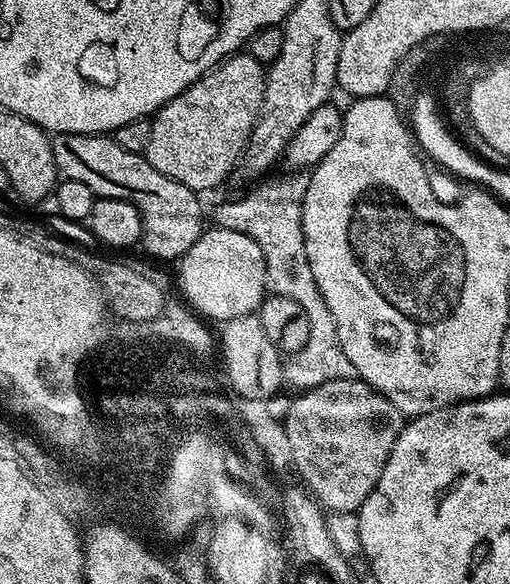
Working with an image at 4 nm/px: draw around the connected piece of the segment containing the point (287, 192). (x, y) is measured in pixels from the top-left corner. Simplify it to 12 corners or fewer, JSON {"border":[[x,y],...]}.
{"border":[[308,175],[216,204],[213,226],[252,237],[267,292],[304,305],[310,340],[284,363],[304,392],[357,379],[312,277]]}

